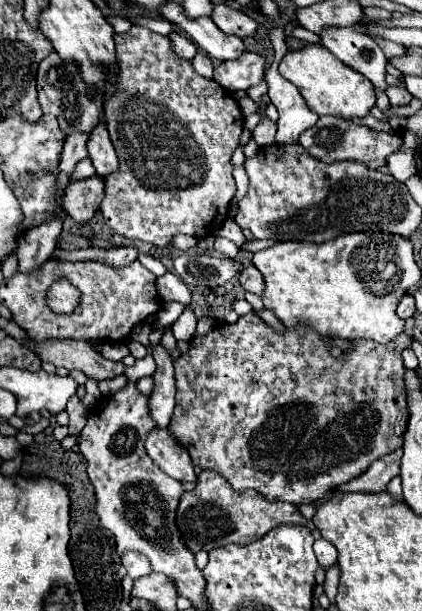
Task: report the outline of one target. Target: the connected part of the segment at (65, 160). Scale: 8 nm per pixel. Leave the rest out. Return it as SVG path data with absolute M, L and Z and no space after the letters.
M75 133L75 135L69 135L65 139L65 147L63 147L63 157L61 157L61 173L59 173L59 203L61 203L61 197L63 197L63 191L65 187L69 185L69 175L71 171L75 169L75 165L87 157L87 139L89 135L87 133Z

